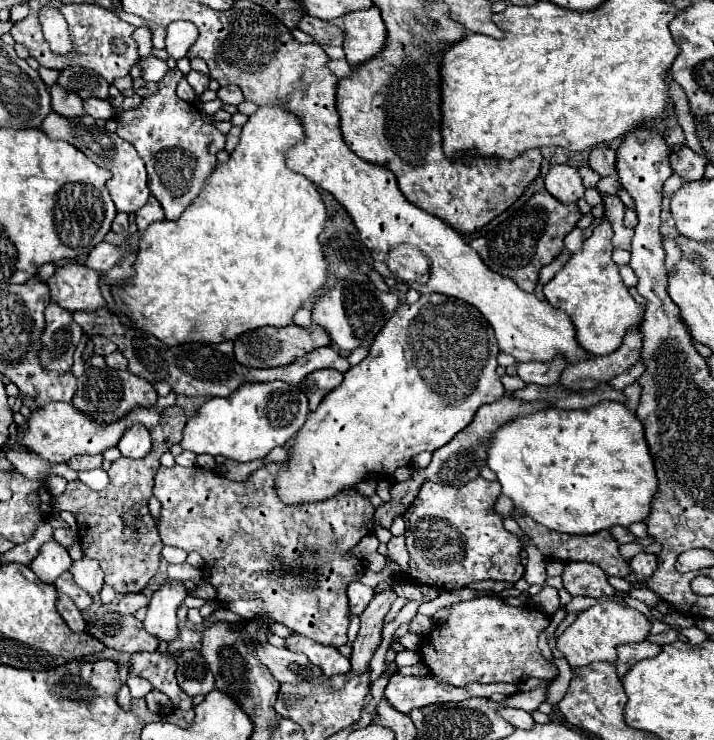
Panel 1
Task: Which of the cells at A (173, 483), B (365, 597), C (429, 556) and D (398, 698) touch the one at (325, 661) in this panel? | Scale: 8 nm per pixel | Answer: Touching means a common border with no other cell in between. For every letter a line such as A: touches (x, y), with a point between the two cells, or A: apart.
A: touches (314, 640)
B: apart
C: apart
D: apart

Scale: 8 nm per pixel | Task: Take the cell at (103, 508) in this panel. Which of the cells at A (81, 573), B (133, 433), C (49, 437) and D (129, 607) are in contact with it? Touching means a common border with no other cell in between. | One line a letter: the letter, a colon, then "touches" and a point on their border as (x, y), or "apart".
A: touches (99, 565)
B: touches (147, 453)
C: touches (158, 421)
D: touches (131, 594)

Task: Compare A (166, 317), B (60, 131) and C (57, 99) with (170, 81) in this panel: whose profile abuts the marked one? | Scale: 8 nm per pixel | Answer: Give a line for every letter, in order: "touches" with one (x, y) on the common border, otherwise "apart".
A: touches (194, 198)
B: touches (139, 156)
C: apart

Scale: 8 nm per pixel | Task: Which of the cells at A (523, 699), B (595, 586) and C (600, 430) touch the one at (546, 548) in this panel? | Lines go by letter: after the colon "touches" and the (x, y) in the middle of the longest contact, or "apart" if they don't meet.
A: apart
B: touches (592, 563)
C: touches (561, 531)

